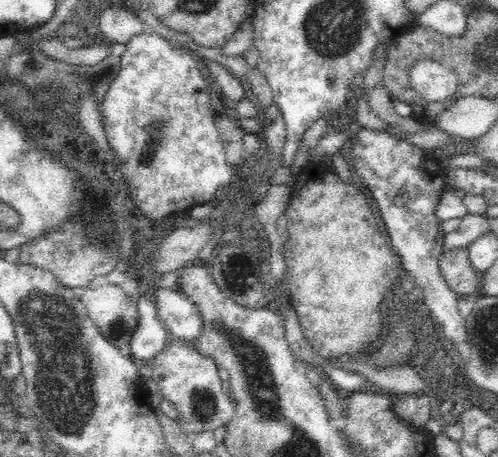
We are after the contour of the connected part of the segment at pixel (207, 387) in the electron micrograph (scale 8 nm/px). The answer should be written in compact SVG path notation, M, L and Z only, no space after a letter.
M171 339L167 348L147 363L153 370L152 378L160 392L180 413L178 425L185 434L191 436L204 430L214 431L219 426L226 427L234 418L236 409L231 404L229 394L222 388L223 381L218 375L216 360L212 356L200 354L188 343L186 340Z

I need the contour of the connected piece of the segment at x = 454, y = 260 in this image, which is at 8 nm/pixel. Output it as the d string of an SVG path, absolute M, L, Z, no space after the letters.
M465 244L445 248L439 256L439 269L446 284L461 299L481 295L482 276L470 262Z

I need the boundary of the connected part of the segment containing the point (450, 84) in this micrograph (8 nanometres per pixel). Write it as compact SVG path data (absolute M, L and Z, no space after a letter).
M418 60L408 70L408 85L424 100L451 103L457 98L460 79L452 68L444 68L435 60Z

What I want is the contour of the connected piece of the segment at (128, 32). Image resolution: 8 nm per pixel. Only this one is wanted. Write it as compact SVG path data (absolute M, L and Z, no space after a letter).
M121 5L119 8L103 7L99 18L99 31L108 40L125 43L133 34L143 32L144 23L136 13Z

